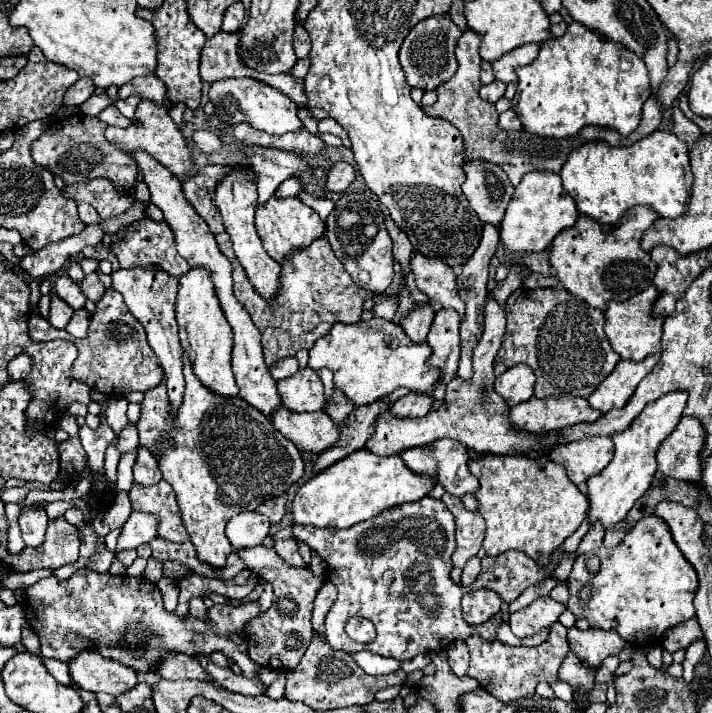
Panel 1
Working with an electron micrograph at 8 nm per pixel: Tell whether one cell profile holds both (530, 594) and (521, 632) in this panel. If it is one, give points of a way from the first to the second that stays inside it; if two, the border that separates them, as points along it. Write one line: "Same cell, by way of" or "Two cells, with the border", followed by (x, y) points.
Two cells, with the border (511, 614), (515, 613), (515, 611), (520, 611), (521, 609), (528, 607), (531, 603), (534, 603), (537, 599), (540, 599), (541, 597), (549, 596)

